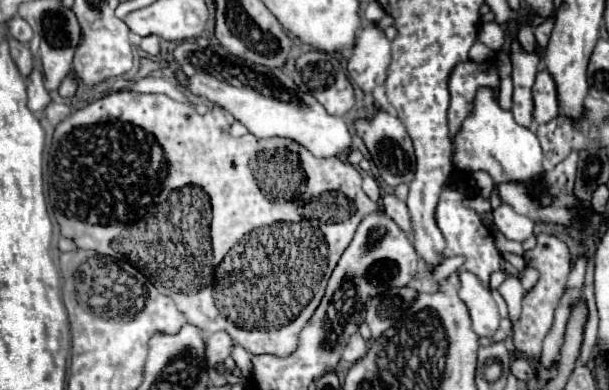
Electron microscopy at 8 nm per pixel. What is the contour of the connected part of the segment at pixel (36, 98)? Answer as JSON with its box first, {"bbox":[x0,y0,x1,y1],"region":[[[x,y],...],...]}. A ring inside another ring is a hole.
{"bbox":[27,69,51,113],"region":[[[33,69],[33,73],[27,79],[27,93],[29,93],[29,109],[33,113],[41,113],[51,103],[49,91],[43,85],[43,75],[37,69]]]}

